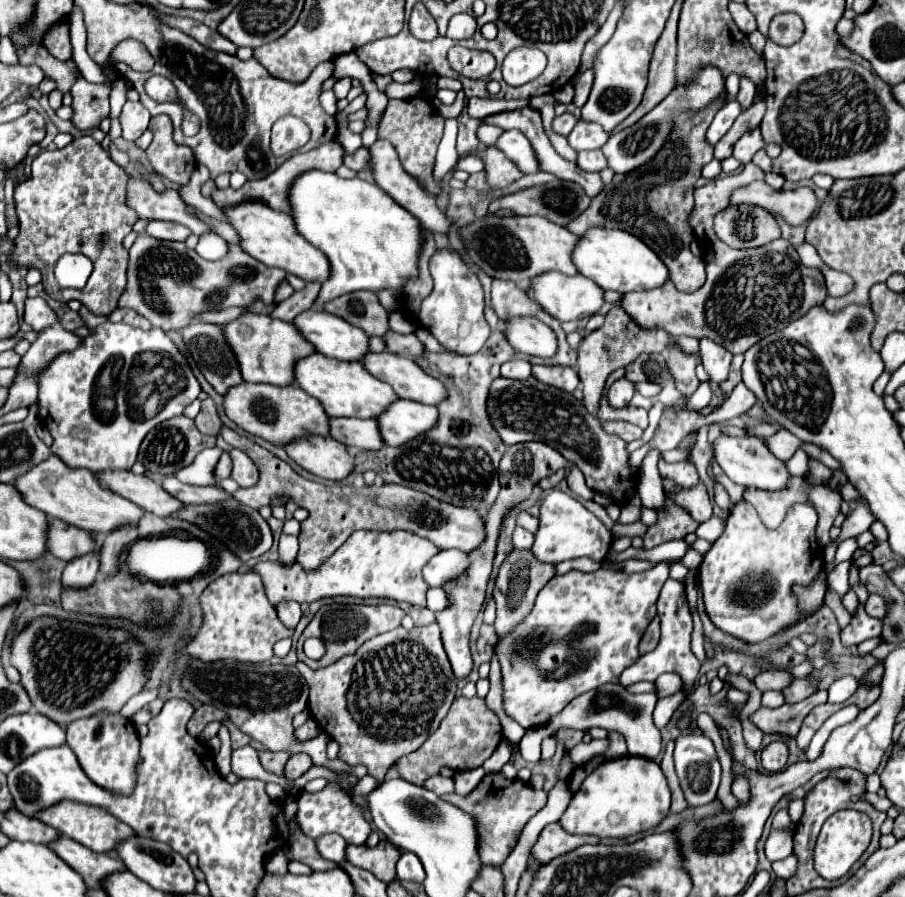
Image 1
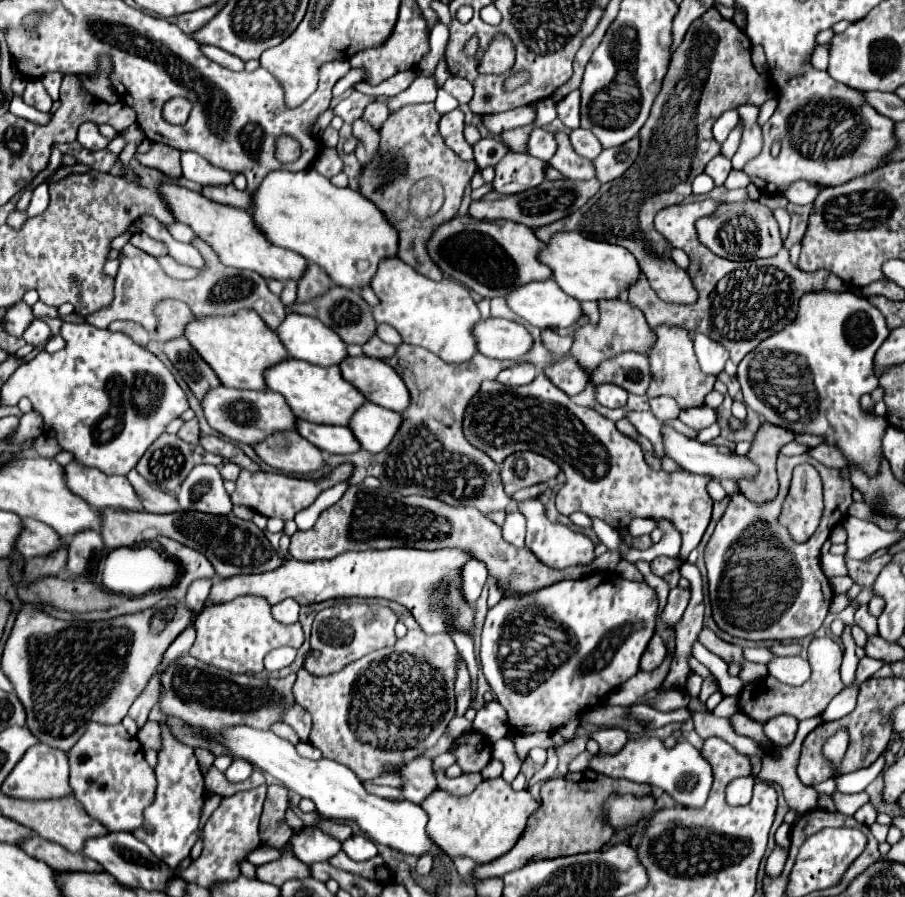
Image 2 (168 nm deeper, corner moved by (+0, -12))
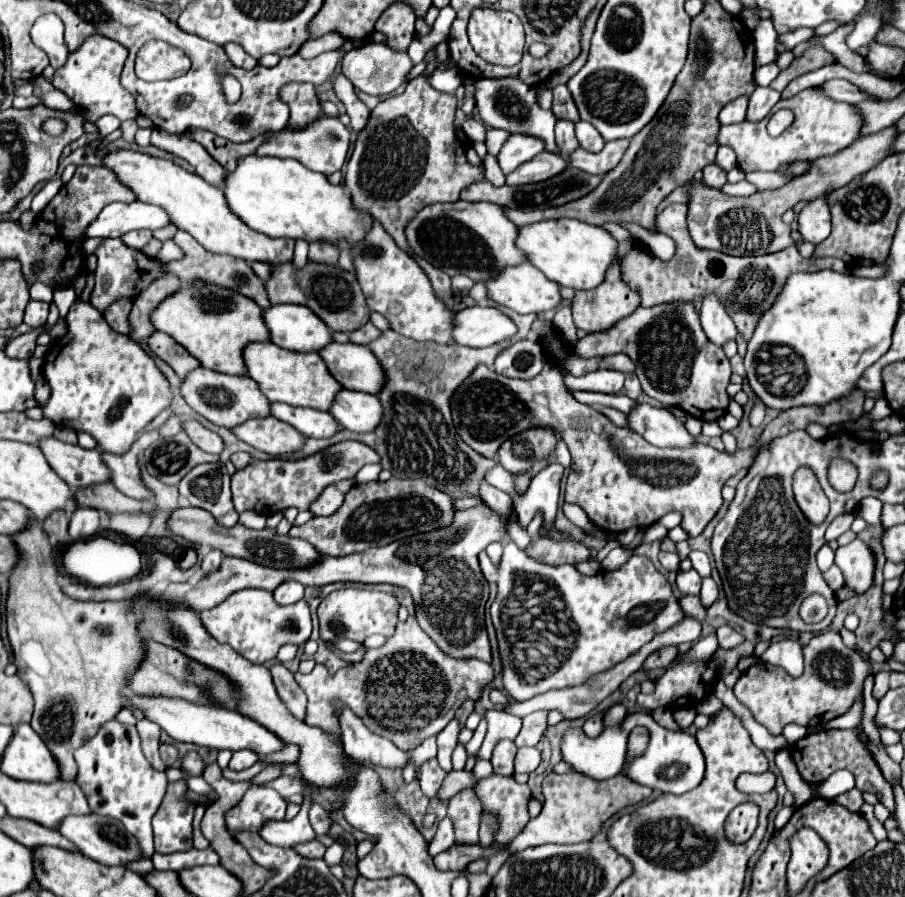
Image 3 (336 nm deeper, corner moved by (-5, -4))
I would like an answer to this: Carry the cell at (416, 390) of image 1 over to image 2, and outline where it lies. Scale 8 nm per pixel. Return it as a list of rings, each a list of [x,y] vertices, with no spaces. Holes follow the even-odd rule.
[[[349,356],[341,362],[339,368],[345,380],[349,380],[355,388],[365,392],[369,402],[395,412],[403,412],[405,408],[409,408],[409,390],[405,388],[405,382],[395,372],[395,368],[391,368],[385,360],[369,356]]]

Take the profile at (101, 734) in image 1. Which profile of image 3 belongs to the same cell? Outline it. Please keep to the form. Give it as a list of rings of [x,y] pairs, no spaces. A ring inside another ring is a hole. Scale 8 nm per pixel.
[[[110,720],[102,724],[98,734],[76,750],[74,758],[78,764],[76,784],[86,794],[90,810],[100,816],[110,816],[120,820],[124,828],[130,834],[134,834],[134,838],[142,846],[142,856],[152,858],[154,840],[152,840],[150,820],[156,814],[166,794],[168,780],[164,772],[156,772],[146,762],[140,748],[136,726],[126,726],[120,724],[118,720]]]

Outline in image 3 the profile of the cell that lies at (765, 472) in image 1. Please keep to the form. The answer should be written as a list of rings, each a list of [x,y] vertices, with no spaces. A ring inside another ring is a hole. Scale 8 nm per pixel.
[[[636,402],[632,412],[626,414],[626,418],[628,428],[654,446],[684,448],[694,444],[694,438],[688,434],[688,430],[666,408]]]

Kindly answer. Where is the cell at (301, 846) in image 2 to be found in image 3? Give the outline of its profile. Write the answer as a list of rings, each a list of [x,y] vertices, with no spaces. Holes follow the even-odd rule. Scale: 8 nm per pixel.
[[[302,804],[302,810],[296,814],[294,820],[278,822],[278,820],[268,820],[262,824],[262,832],[258,832],[266,842],[274,846],[294,846],[302,844],[306,840],[314,840],[316,834],[308,822],[308,806]]]

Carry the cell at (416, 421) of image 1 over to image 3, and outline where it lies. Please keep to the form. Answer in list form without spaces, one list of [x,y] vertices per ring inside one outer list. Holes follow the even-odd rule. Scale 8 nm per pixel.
[[[342,390],[334,398],[330,414],[346,430],[372,432],[382,420],[382,404],[374,394]]]

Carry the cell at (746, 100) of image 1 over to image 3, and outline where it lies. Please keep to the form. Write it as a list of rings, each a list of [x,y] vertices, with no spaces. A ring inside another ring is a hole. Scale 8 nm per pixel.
[[[720,146],[714,162],[716,162],[720,168],[724,168],[724,172],[730,172],[732,168],[736,168],[736,156],[734,156],[734,150],[730,150],[730,146]]]

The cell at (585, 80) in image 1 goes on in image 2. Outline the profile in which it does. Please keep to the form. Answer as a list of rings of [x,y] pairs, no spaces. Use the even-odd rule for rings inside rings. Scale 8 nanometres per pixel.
[[[573,90],[557,104],[557,116],[567,128],[579,128],[579,116],[581,116],[579,108],[581,108],[581,92]]]

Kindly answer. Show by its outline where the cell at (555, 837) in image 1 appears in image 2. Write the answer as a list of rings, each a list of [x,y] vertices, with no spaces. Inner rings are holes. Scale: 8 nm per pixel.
[[[593,770],[565,774],[561,778],[547,780],[541,788],[541,806],[527,822],[529,830],[519,838],[519,842],[511,848],[509,854],[493,860],[491,864],[477,866],[475,874],[481,878],[501,878],[507,872],[523,868],[529,860],[551,860],[551,858],[561,858],[569,854],[573,856],[573,854],[601,850],[613,836],[613,828],[601,820],[603,800],[611,792],[619,792],[619,794],[631,792],[631,794],[643,796],[651,792],[651,786],[601,776],[599,772],[593,772]]]

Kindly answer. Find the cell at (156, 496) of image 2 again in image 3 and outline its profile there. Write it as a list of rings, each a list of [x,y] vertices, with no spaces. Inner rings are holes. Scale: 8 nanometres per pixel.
[[[146,432],[138,438],[138,442],[122,456],[114,456],[110,452],[102,452],[102,460],[110,468],[110,482],[120,490],[126,492],[126,496],[136,500],[152,500],[150,490],[144,488],[140,480],[140,468],[138,468],[138,454],[156,438],[154,432]]]

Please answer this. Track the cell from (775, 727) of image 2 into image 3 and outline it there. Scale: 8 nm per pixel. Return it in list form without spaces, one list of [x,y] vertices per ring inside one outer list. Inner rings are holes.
[[[788,724],[788,726],[784,728],[784,732],[782,732],[782,736],[784,736],[790,744],[798,742],[798,740],[804,738],[806,734],[808,734],[808,730],[806,730],[804,726],[798,726],[798,724]]]

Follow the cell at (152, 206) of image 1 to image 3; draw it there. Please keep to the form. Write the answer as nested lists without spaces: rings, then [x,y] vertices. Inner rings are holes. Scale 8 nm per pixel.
[[[166,240],[162,250],[154,258],[158,258],[158,262],[172,262],[172,260],[180,260],[182,256],[184,252],[174,244],[174,240]]]

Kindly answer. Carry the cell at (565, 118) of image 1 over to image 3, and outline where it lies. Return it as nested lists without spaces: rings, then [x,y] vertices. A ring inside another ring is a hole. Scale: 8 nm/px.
[[[512,134],[504,142],[504,146],[496,158],[498,158],[502,172],[510,174],[516,166],[520,166],[522,162],[528,162],[530,158],[534,158],[542,150],[544,150],[542,140],[538,140],[534,136],[526,136],[526,134]]]

